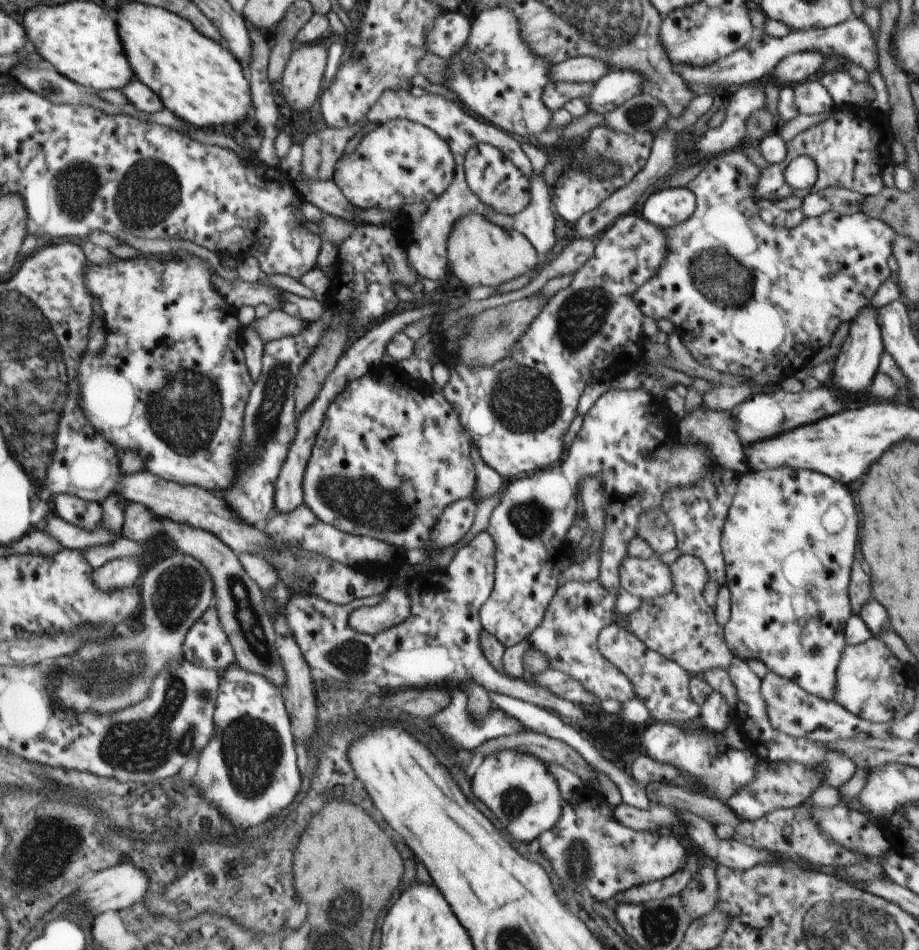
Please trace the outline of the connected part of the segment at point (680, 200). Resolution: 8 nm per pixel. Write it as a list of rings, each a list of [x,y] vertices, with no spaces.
[[[668,187],[652,193],[637,214],[660,229],[667,229],[688,220],[695,208],[696,197],[688,187]]]

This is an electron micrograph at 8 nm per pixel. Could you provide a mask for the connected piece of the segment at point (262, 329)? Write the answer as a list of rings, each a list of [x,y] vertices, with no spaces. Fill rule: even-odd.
[[[271,309],[262,318],[255,318],[251,324],[264,343],[295,335],[303,329],[306,322],[286,314],[282,309]]]

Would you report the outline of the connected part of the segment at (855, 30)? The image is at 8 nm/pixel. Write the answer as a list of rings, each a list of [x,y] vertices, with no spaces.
[[[852,14],[850,18],[836,26],[817,29],[812,27],[808,30],[790,31],[785,37],[774,38],[768,36],[764,32],[759,32],[753,39],[744,45],[741,49],[734,51],[731,55],[721,58],[709,67],[691,67],[688,65],[674,65],[673,69],[685,80],[686,84],[694,83],[695,85],[709,85],[714,83],[715,86],[732,86],[733,89],[741,83],[754,83],[762,80],[764,76],[768,76],[773,71],[773,68],[785,57],[794,53],[801,53],[804,51],[812,51],[820,53],[823,58],[827,56],[842,56],[846,60],[850,60],[858,66],[862,66],[869,74],[873,71],[879,70],[879,55],[877,55],[877,40],[873,30],[869,30],[869,26],[863,21],[862,17],[857,17]]]

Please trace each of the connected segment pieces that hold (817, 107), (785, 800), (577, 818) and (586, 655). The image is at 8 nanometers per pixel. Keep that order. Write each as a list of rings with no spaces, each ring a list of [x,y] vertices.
[[[819,80],[795,84],[795,105],[799,114],[824,114],[836,108],[830,93]]]
[[[758,760],[755,777],[740,787],[725,804],[742,821],[753,821],[776,809],[789,809],[810,801],[818,786],[825,784],[825,774],[820,767],[809,767],[801,762]]]
[[[587,788],[585,792],[576,792],[572,798],[564,802],[560,820],[539,836],[540,850],[550,860],[556,874],[560,878],[564,874],[578,878],[578,882],[598,902],[606,902],[626,889],[668,878],[687,864],[686,849],[674,836],[625,827],[613,817],[613,808],[614,806],[605,799],[605,796],[596,790]]]
[[[598,580],[566,582],[557,588],[542,622],[527,638],[530,646],[545,655],[548,668],[562,671],[581,682],[598,702],[614,699],[623,703],[636,697],[631,680],[599,651],[597,643],[599,632],[605,624],[628,626],[628,617],[615,612],[615,600],[616,595],[610,594]]]

